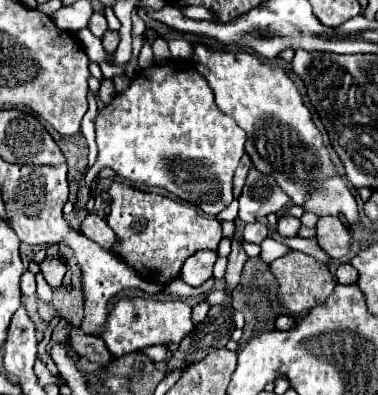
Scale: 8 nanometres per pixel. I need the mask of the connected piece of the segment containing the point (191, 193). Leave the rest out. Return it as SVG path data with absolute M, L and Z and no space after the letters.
M169 61L165 65L155 63L149 69L143 69L131 81L131 87L127 91L117 93L109 105L101 107L99 115L95 117L95 133L99 157L97 163L87 171L87 183L93 183L95 175L103 167L111 167L119 177L127 181L139 181L151 187L167 189L179 199L197 205L207 215L221 213L233 201L233 171L245 153L243 145L247 137L245 131L235 123L235 119L219 111L213 101L211 87L203 79L203 75L199 75L199 71L191 67L189 61Z

